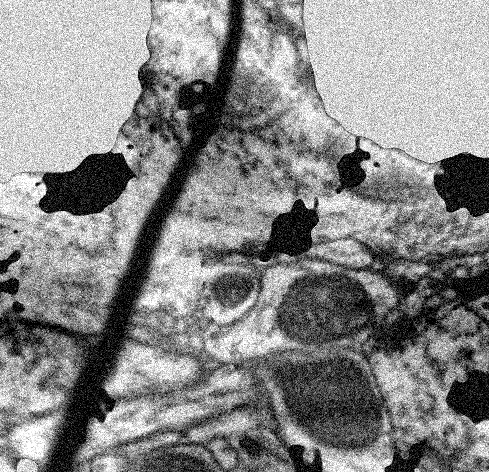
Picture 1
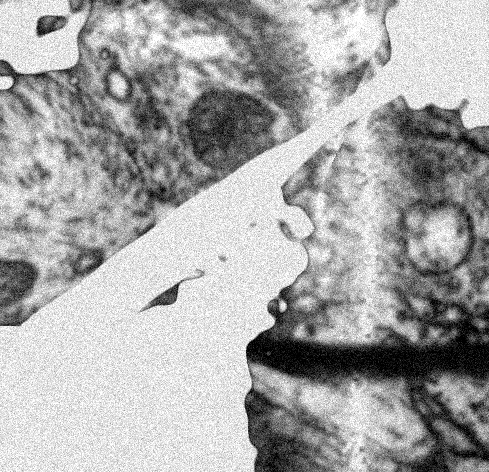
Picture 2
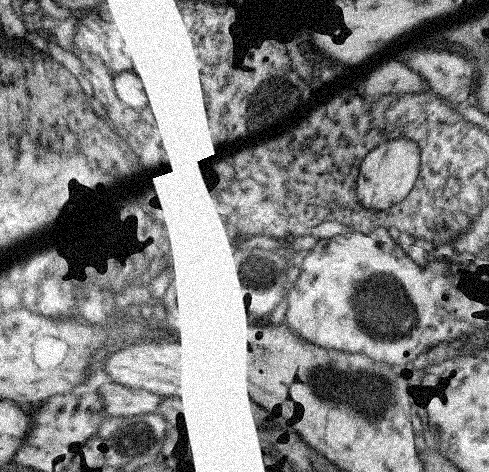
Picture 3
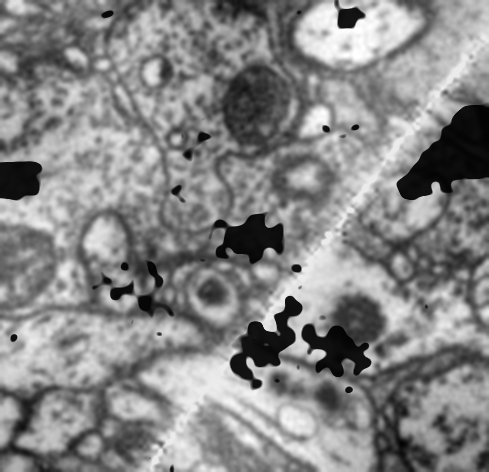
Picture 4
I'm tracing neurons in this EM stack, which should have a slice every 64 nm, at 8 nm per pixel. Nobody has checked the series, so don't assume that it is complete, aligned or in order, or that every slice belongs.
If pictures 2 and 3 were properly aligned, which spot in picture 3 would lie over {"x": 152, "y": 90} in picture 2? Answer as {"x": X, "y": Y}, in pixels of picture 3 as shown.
{"x": 216, "y": 91}

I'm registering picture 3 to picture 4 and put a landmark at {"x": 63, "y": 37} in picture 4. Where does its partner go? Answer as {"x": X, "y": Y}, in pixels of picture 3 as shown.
{"x": 28, "y": 23}

